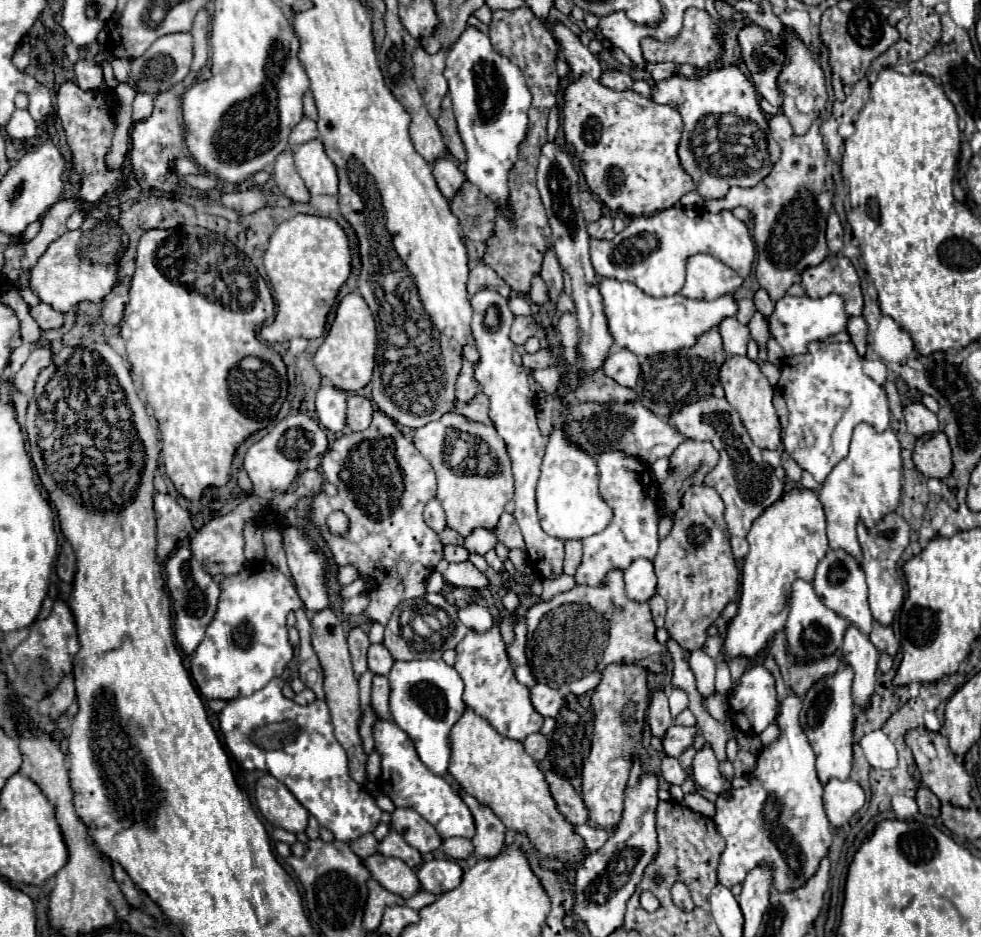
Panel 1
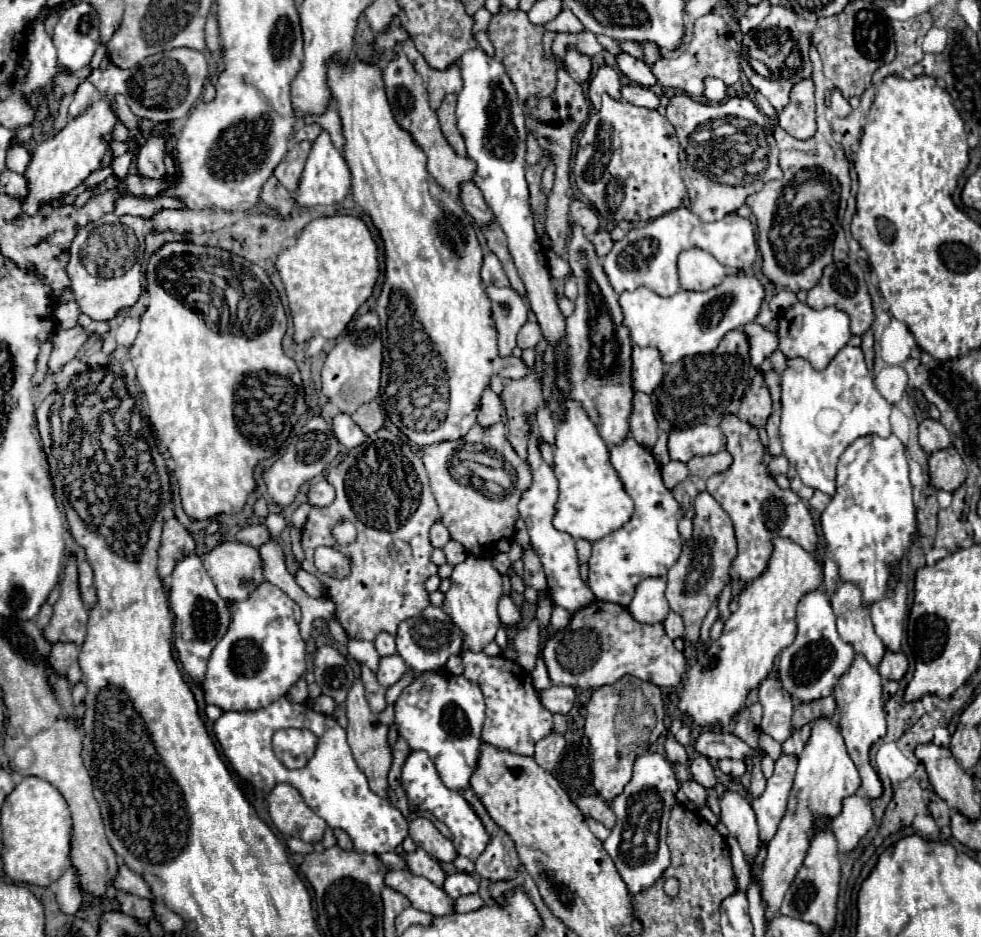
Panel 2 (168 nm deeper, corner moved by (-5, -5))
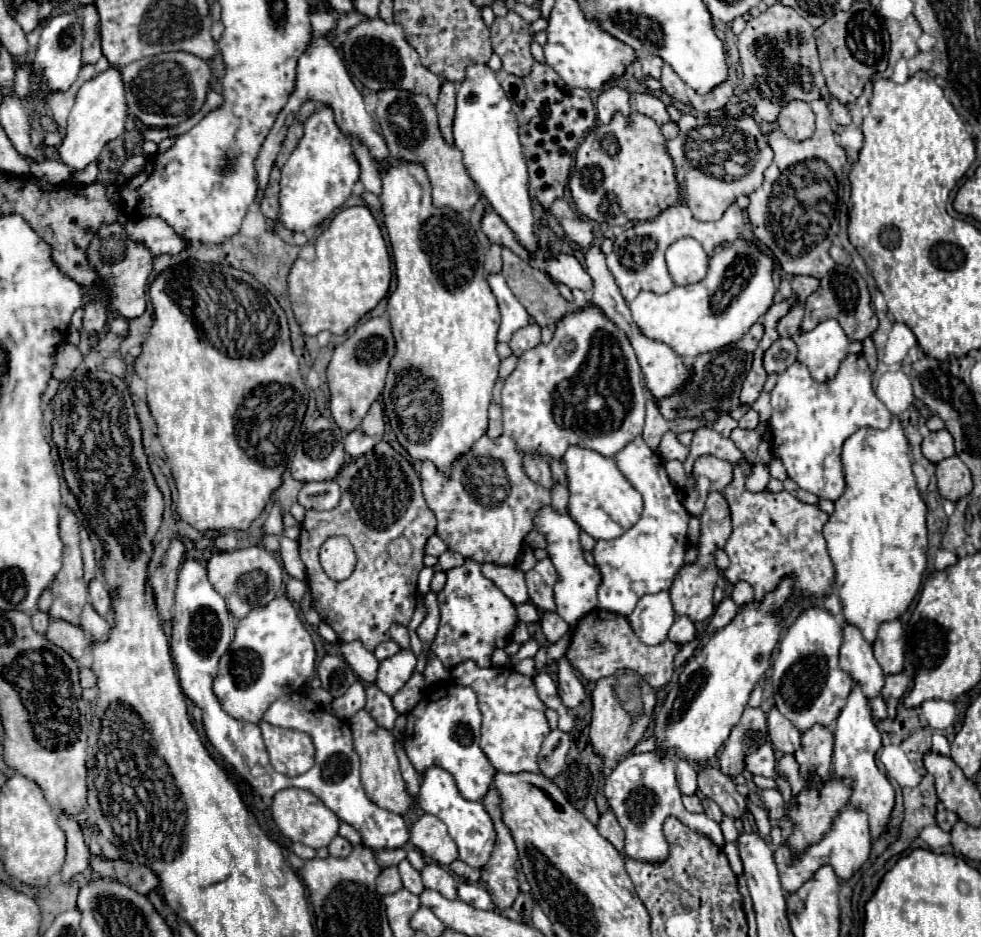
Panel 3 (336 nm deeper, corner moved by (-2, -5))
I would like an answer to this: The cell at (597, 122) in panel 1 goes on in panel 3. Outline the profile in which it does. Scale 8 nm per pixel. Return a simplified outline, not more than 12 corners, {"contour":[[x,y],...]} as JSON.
{"contour":[[599,123],[569,189],[597,223],[653,219],[679,199],[661,127]]}

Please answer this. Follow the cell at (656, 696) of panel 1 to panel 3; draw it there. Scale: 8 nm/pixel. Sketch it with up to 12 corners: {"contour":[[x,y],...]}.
{"contour":[[679,759],[675,775],[687,795],[697,791],[697,771]]}

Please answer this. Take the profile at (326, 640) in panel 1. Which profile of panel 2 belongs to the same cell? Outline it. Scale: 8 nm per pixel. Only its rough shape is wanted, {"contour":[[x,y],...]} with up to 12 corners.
{"contour":[[362,681],[348,699],[348,745],[370,789],[388,797],[394,709],[372,713]]}

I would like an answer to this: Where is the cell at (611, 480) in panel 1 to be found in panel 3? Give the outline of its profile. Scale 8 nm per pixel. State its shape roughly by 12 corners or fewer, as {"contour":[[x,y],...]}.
{"contour":[[637,437],[615,455],[641,519],[597,541],[599,609],[627,617],[683,567],[691,515]]}

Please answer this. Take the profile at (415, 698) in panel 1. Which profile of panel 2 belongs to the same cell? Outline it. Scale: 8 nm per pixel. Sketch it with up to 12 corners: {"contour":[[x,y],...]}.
{"contour":[[418,673],[396,701],[410,749],[470,789],[484,695],[464,675]]}

